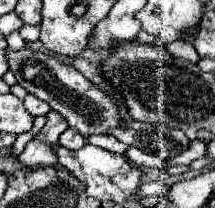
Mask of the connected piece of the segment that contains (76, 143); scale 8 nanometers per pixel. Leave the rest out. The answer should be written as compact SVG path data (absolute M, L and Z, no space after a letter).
M68 128L68 130L60 136L60 144L62 144L64 148L68 148L68 150L78 150L78 148L82 148L82 146L86 144L86 140L84 140L84 136L82 136L80 132Z

